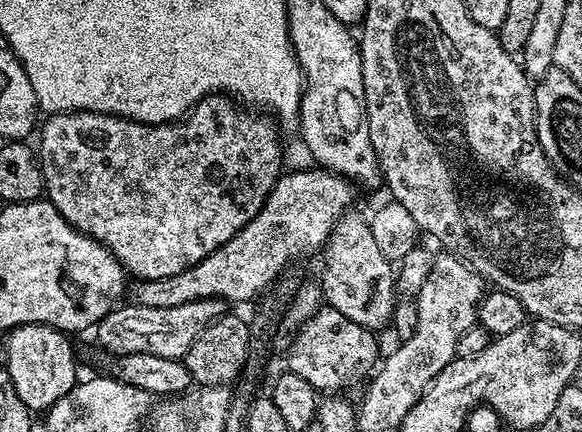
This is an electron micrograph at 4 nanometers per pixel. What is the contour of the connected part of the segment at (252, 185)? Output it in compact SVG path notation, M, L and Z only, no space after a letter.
M216 92L208 94L182 118L174 122L162 122L156 126L150 126L144 122L135 122L132 118L120 118L117 114L98 114L92 110L68 110L66 114L52 114L46 120L47 123L38 131L39 146L37 145L37 157L39 166L43 170L43 185L45 187L46 201L52 202L82 234L97 239L109 252L113 252L115 259L122 264L124 270L132 279L148 282L149 280L161 280L165 276L177 276L177 272L185 272L185 268L193 268L205 256L209 256L221 244L233 240L253 216L265 204L269 192L275 187L275 181L284 173L283 146L279 143L279 134L275 131L274 121L266 122L258 118L258 113L244 108L234 97L224 96Z

